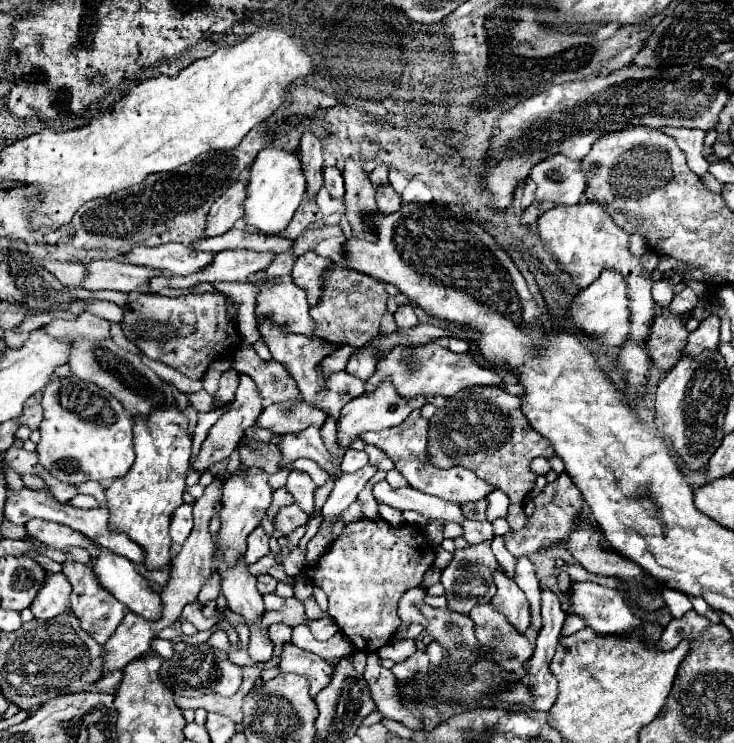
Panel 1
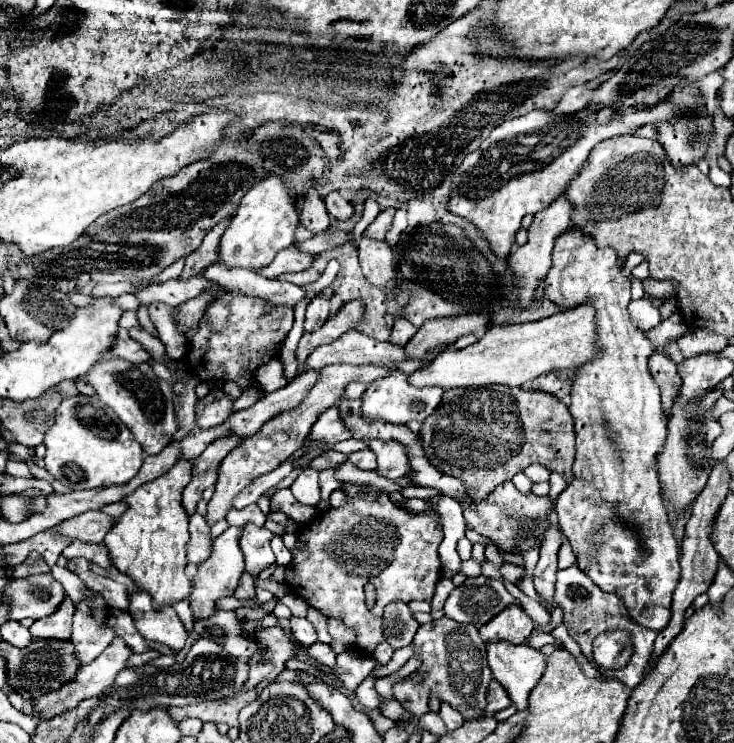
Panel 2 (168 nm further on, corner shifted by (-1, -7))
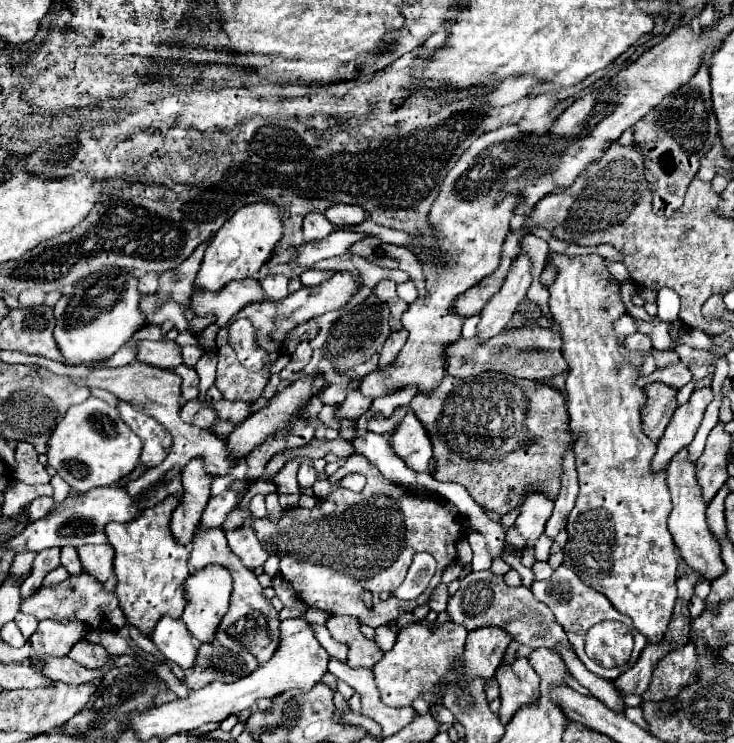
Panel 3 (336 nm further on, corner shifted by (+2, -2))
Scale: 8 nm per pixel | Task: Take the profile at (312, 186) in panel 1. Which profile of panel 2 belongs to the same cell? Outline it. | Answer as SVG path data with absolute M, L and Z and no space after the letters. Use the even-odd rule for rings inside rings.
M310 190L308 196L304 198L302 212L300 212L300 224L312 234L320 234L328 230L330 226L330 214L326 212L326 206L316 190Z

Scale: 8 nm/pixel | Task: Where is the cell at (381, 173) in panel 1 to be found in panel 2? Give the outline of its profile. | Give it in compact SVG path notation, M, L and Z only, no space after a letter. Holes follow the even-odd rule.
M366 200L364 202L364 216L362 216L362 220L356 224L356 228L352 230L352 234L354 234L354 242L358 244L360 242L360 236L362 236L362 232L366 230L366 226L378 216L378 212L380 212L380 208L378 208L378 204L374 202L374 200Z

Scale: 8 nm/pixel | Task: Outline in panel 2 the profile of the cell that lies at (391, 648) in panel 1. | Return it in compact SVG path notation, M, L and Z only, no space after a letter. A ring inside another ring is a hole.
M492 680L490 686L488 686L488 706L486 706L486 714L494 716L498 710L502 710L502 708L506 708L510 704L512 702L510 702L506 690L496 680Z

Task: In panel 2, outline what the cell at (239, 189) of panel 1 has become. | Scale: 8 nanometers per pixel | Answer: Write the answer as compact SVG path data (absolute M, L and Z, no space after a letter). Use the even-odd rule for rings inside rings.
M222 220L206 234L202 244L186 258L180 278L194 278L194 274L200 274L202 270L206 270L210 264L218 260L218 246L226 226L228 226L228 220Z

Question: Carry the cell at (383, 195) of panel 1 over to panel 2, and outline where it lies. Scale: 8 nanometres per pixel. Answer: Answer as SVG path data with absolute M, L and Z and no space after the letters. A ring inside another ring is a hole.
M388 208L388 210L382 210L378 214L378 218L364 230L364 234L370 234L370 238L378 238L378 240L384 240L384 234L388 232L390 228L390 222L394 218L394 210Z

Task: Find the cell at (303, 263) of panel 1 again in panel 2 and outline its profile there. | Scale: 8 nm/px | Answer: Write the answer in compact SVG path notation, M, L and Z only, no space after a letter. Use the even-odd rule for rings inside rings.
M318 294L306 308L306 322L304 322L304 332L314 332L318 330L326 318L330 316L330 300Z

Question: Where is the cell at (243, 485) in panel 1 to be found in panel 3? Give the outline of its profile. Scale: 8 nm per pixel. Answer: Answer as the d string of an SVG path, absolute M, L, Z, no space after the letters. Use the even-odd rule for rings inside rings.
M207 565L207 567L203 567L203 569L199 569L187 577L187 581L185 581L187 607L181 615L181 619L187 625L187 629L191 631L191 635L197 637L201 643L213 639L213 633L215 633L221 617L227 613L229 597L231 597L231 585L233 585L231 573L223 565Z

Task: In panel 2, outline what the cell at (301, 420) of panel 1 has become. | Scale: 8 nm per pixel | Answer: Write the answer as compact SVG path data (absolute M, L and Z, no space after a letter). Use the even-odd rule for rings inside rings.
M336 406L328 408L324 414L320 414L316 424L312 426L310 438L324 440L328 444L350 438L350 430L346 430L346 426L342 426L342 414L340 414L340 410Z

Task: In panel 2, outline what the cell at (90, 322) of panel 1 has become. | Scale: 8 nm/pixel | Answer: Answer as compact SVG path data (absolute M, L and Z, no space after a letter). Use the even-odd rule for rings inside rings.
M120 330L114 346L110 348L110 356L124 358L124 360L136 362L136 364L152 360L152 354L148 350L144 350L136 340L132 340L130 334L128 334L128 330Z

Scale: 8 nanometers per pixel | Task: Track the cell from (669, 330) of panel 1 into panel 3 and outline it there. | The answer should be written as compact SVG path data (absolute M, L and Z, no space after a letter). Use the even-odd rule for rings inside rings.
M649 383L645 385L647 389L647 409L643 409L643 425L647 429L649 437L655 437L655 441L659 441L659 437L663 435L663 429L667 427L667 421L671 419L671 413L677 409L677 389L665 385L665 383Z

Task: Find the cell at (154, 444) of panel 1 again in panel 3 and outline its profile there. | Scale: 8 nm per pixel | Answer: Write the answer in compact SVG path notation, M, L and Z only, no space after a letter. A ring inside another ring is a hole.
M177 495L165 497L165 501L141 511L135 521L129 523L109 523L105 527L107 541L115 549L115 577L121 609L131 625L135 625L143 635L151 633L159 617L169 615L179 619L185 609L183 581L189 577L187 557L191 545L181 545L171 535L171 513L179 505Z

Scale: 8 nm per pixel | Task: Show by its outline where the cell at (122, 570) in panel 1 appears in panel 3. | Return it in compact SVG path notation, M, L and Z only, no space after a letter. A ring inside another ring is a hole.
M161 617L159 623L155 625L155 629L149 633L149 639L157 645L157 649L169 661L175 661L179 667L189 669L191 665L195 665L197 647L193 649L191 633L183 625L181 619Z

